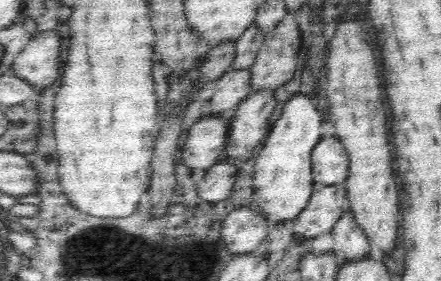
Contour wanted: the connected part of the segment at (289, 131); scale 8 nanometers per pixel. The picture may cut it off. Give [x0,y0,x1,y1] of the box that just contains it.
[252,92,322,228]

